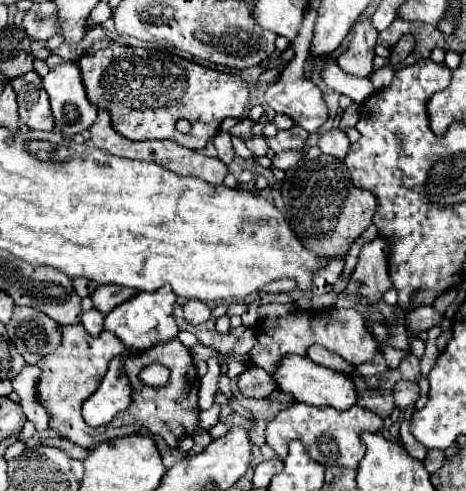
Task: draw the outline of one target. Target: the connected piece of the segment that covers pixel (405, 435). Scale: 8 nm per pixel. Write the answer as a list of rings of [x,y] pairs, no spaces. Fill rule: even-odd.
[[[413,404],[405,411],[405,417],[400,426],[399,439],[404,448],[412,457],[423,461],[426,457],[428,449],[419,443],[415,437],[413,437],[409,429],[410,419],[413,416],[415,410],[415,405]]]

